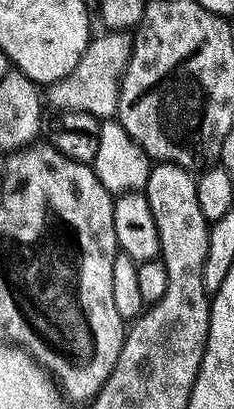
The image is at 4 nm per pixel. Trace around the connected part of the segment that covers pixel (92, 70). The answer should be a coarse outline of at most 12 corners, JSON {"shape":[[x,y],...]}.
{"shape":[[131,35],[91,37],[76,68],[45,87],[54,108],[118,113]]}

